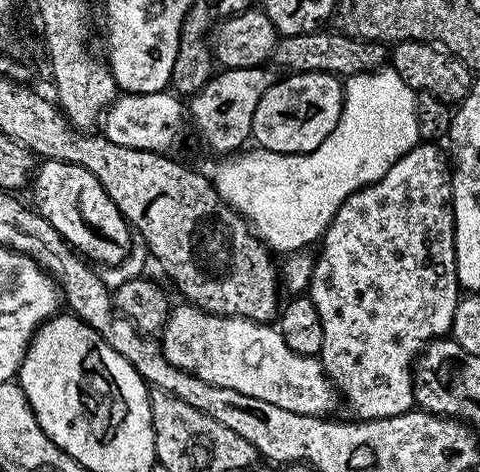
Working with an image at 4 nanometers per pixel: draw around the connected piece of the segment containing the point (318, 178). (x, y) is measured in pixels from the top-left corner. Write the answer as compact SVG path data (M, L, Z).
M380 69L352 75L346 80L343 89L343 108L337 125L329 137L317 145L317 149L304 155L282 155L262 149L244 150L231 157L236 159L220 165L219 172L213 175L215 190L247 220L255 234L272 252L290 253L310 248L311 242L314 244L322 238L331 218L352 193L376 183L402 155L412 151L416 143L420 142L415 102L416 92L405 85L405 81L401 81L396 71Z

